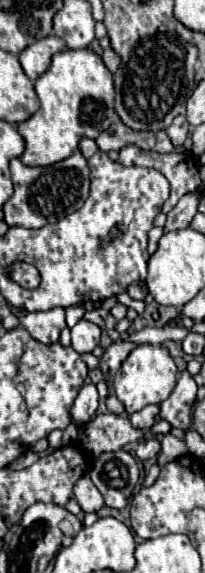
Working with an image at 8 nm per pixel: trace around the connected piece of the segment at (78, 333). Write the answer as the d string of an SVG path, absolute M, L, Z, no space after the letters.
M79 320L73 328L71 328L71 342L73 342L73 350L77 350L79 354L91 352L101 338L101 328L93 322L87 320Z

